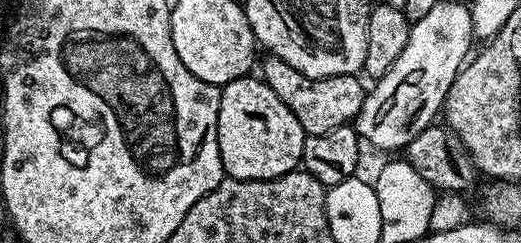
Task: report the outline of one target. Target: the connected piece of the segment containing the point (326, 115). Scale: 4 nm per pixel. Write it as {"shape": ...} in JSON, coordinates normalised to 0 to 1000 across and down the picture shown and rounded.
{"shape":[[[512,235],[501,321],[516,350],[516,366],[524,366],[524,383],[532,383],[532,399],[539,399],[539,416],[547,416],[547,432],[555,432],[562,481],[578,498],[578,531],[591,556],[631,547],[631,531],[668,519],[689,486],[689,453],[697,440],[701,354],[697,358],[699,329],[689,309],[603,325],[585,317],[585,300],[562,284],[547,251]]]}

